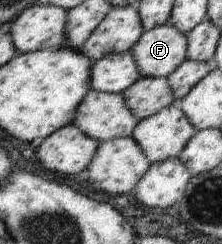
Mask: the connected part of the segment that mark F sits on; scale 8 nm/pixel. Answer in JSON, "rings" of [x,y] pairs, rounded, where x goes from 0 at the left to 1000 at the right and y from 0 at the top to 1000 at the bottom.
{"rings":[[[734,98],[649,127],[590,197],[640,316],[752,320],[842,238],[842,143],[775,102]]]}

